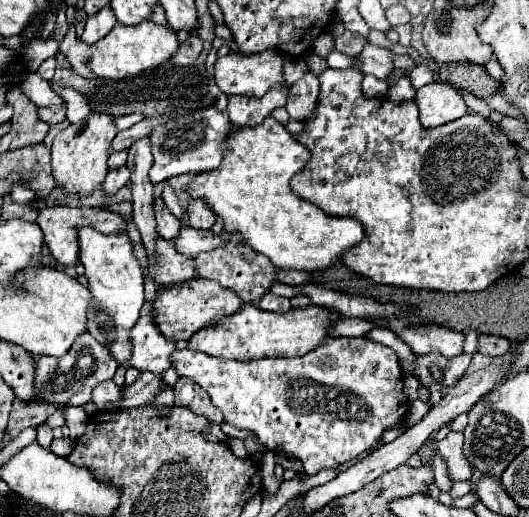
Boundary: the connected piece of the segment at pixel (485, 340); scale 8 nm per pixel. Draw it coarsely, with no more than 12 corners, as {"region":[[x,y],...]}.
{"region":[[479,336],[481,354],[507,354],[511,342],[503,336]]}

